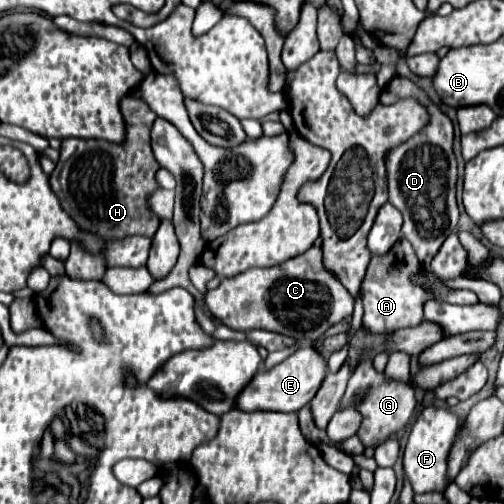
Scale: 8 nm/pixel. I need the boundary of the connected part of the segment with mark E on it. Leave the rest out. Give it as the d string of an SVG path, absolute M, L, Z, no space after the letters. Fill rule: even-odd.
M303 347L303 349L295 351L283 363L279 363L279 365L275 365L271 369L257 371L253 381L249 381L241 389L239 397L235 399L235 407L243 409L247 413L255 411L255 409L297 413L301 407L305 407L315 397L317 389L323 383L323 377L325 377L325 359L313 347Z

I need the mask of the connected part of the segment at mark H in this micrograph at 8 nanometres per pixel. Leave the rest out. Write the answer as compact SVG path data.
M125 97L121 111L127 123L127 139L123 145L103 139L65 139L61 143L61 159L51 173L51 187L61 199L63 209L79 223L79 227L101 235L103 239L121 239L127 235L153 237L159 217L147 209L147 197L159 187L155 175L161 165L151 151L151 125L157 115L143 99Z

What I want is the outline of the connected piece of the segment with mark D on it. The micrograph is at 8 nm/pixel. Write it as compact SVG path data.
M393 77L379 95L381 105L393 105L401 99L417 99L429 113L429 123L403 145L387 151L387 183L389 183L389 203L395 205L403 215L403 235L411 241L423 267L429 267L431 259L437 255L441 243L447 235L457 229L459 209L455 201L455 181L457 181L457 161L453 155L453 123L441 113L437 105L429 99L415 83L409 79Z

